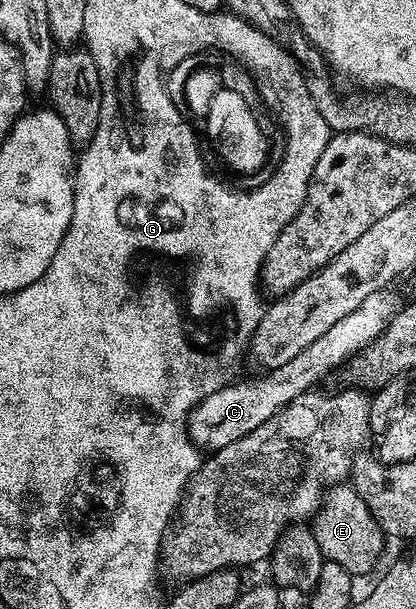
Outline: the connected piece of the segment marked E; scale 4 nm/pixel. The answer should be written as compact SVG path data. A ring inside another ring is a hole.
M354 485L332 486L310 523L310 528L315 534L317 545L321 547L324 559L333 564L341 564L341 568L345 568L353 576L369 573L383 554L383 529L377 524L373 512L369 512L365 500L361 500Z

